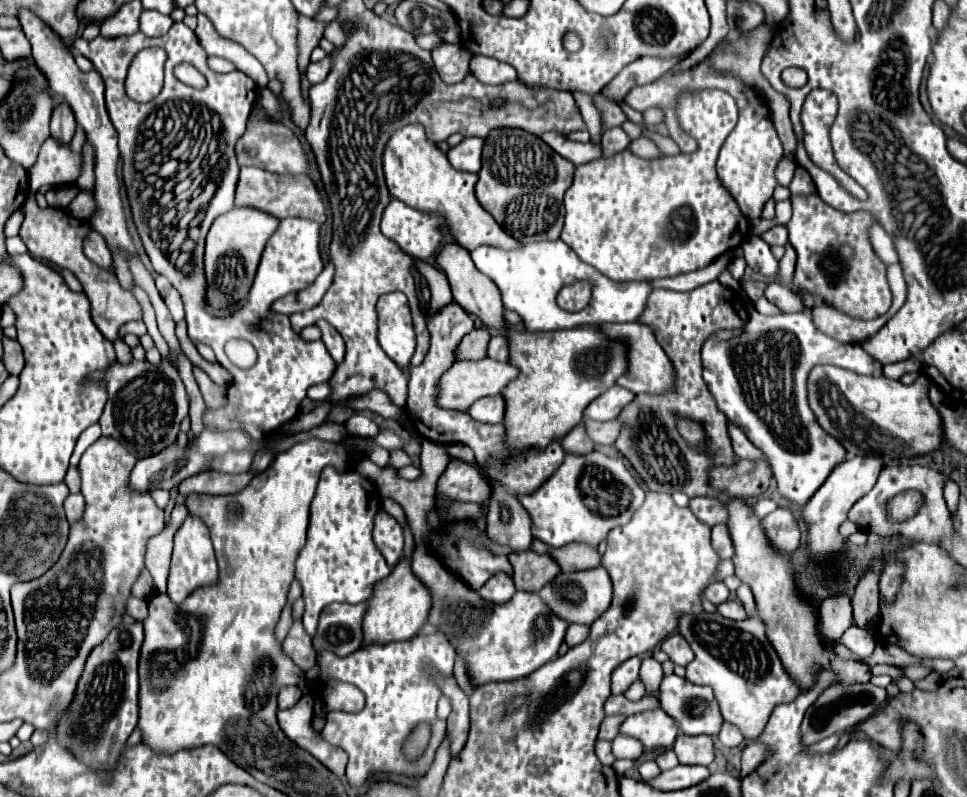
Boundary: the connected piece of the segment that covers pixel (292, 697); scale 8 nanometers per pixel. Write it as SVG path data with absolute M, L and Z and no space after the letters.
M284 686L284 688L280 688L280 692L278 692L278 708L280 708L280 710L290 708L290 706L294 706L300 698L302 698L302 690L300 690L298 686Z

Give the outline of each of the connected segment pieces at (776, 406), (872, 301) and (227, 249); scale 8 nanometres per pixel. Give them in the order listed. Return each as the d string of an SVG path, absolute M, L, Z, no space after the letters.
M748 306L748 320L742 328L736 330L720 330L714 332L706 346L702 346L702 364L704 364L704 382L708 384L712 396L718 402L718 408L726 414L730 422L734 422L742 432L756 444L772 466L774 478L778 480L778 492L784 500L794 506L804 506L814 496L814 492L824 484L828 474L836 464L840 464L846 456L846 450L828 436L820 424L816 422L812 410L808 416L808 400L806 400L806 378L812 366L816 364L834 364L856 374L880 376L882 364L868 356L860 344L840 344L830 336L824 336L812 320L810 308L802 312L778 312L774 316L760 314L754 306Z
M818 194L812 196L792 196L792 220L786 224L788 232L790 232L790 244L798 254L798 262L796 262L796 272L794 272L794 280L792 284L796 288L800 288L804 294L820 294L822 300L826 300L826 304L856 316L856 318L878 318L882 314L888 312L890 304L892 304L892 290L886 278L886 264L876 256L870 240L868 240L868 228L874 224L874 216L870 212L852 212L852 214L844 214L834 210L832 206L824 204Z
M234 206L230 212L218 216L212 222L212 228L206 236L206 280L208 280L208 304L212 308L226 308L242 300L254 280L260 256L268 238L276 232L280 220L270 216L268 212L248 208L248 206Z

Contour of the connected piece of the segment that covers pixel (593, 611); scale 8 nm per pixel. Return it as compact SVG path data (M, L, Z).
M604 566L592 568L592 570L580 570L580 572L560 572L556 580L546 584L540 590L540 598L552 608L554 614L568 620L570 624L592 624L598 620L612 602L612 584L610 576Z

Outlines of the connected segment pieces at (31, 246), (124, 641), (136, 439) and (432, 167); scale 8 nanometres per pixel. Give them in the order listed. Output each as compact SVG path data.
M30 196L24 204L24 222L20 228L20 238L24 240L28 252L32 258L36 260L46 260L52 262L58 268L66 268L70 270L82 284L84 294L90 300L92 306L92 320L98 326L98 330L110 340L114 342L118 338L120 326L124 326L130 320L140 320L142 318L142 308L136 302L136 298L132 296L132 292L124 290L116 276L112 272L104 272L100 270L96 264L92 264L86 256L84 256L84 240L88 238L90 232L90 222L88 220L80 220L74 218L70 214L66 214L64 210L58 208L46 208L40 210L36 204L36 198Z
M142 622L114 628L88 656L76 698L58 724L60 744L96 770L110 770L116 764L116 754L138 724L138 658L142 640Z
M170 350L168 358L162 358L160 364L150 364L148 360L130 360L128 364L114 362L106 370L96 370L84 378L84 384L100 384L108 392L108 402L104 406L104 412L100 416L100 426L102 426L102 436L114 438L128 452L132 452L134 458L148 458L154 456L168 446L172 446L178 438L180 432L180 422L188 416L188 394L182 384L180 372L178 372L178 354Z
M408 124L390 136L382 154L382 170L386 176L388 190L394 198L422 212L440 212L448 220L450 232L454 234L456 242L466 250L474 250L476 246L482 244L492 244L504 250L512 250L520 246L478 204L474 196L476 174L468 174L452 168L446 154L440 152L438 146L428 140L426 130L420 124Z

